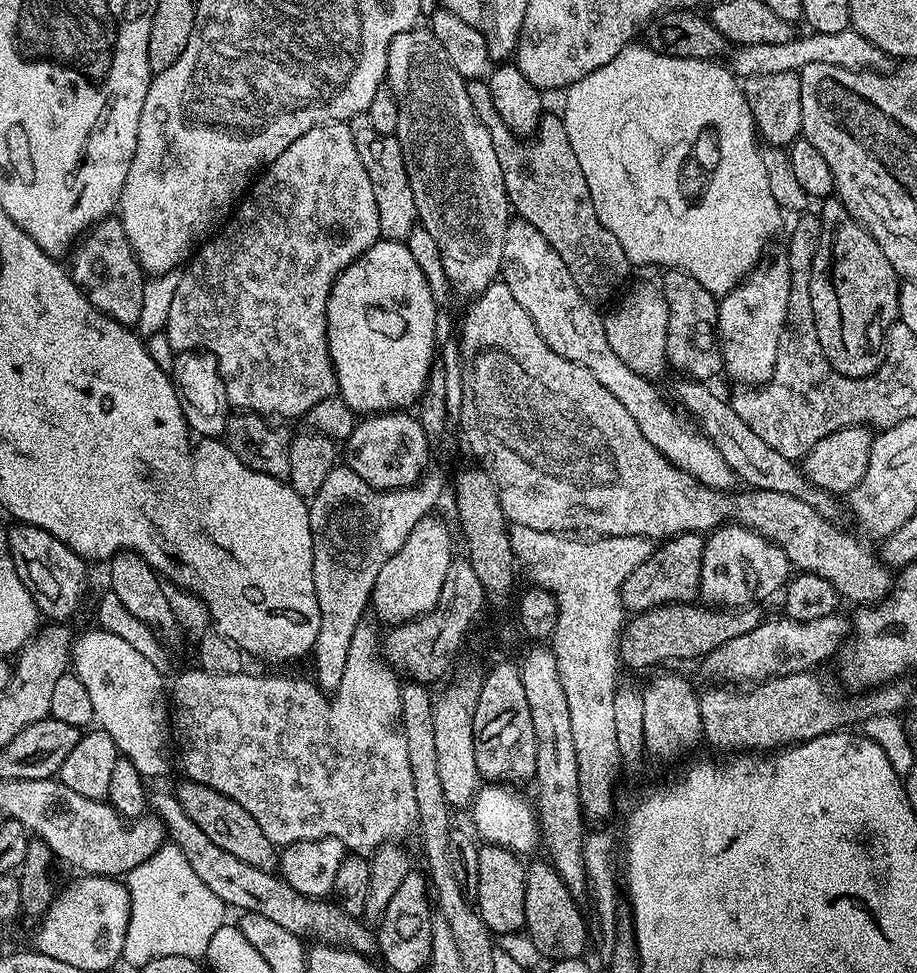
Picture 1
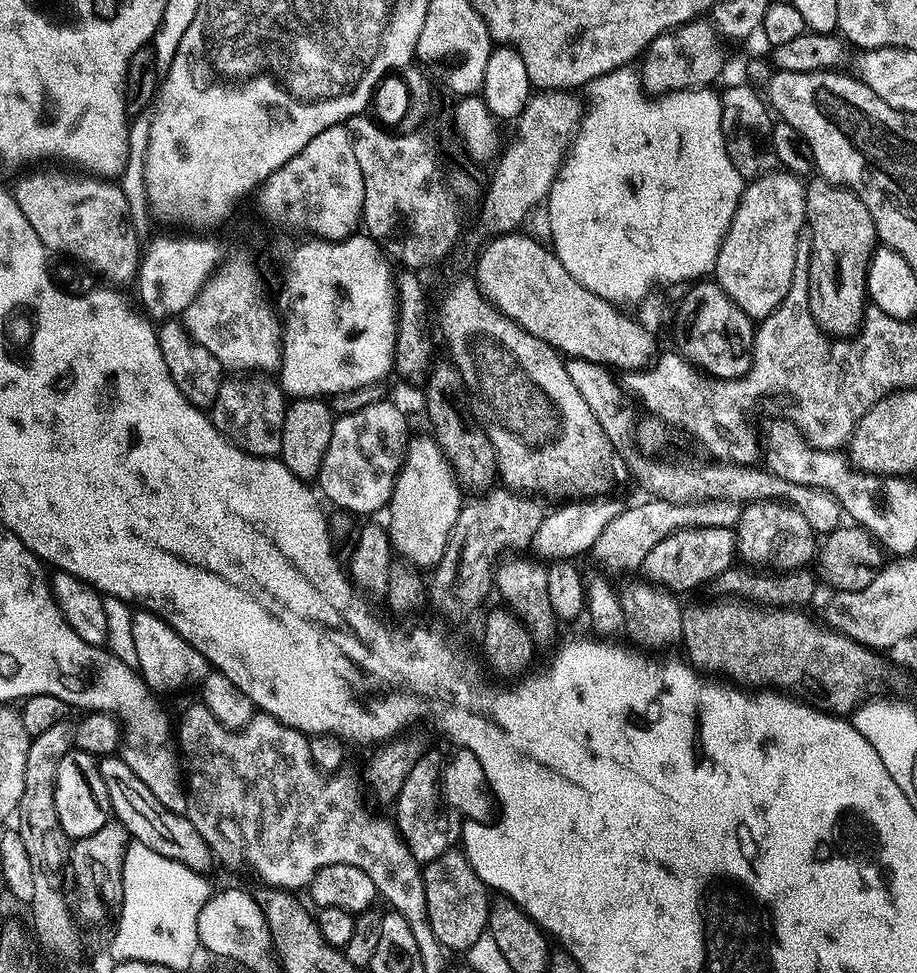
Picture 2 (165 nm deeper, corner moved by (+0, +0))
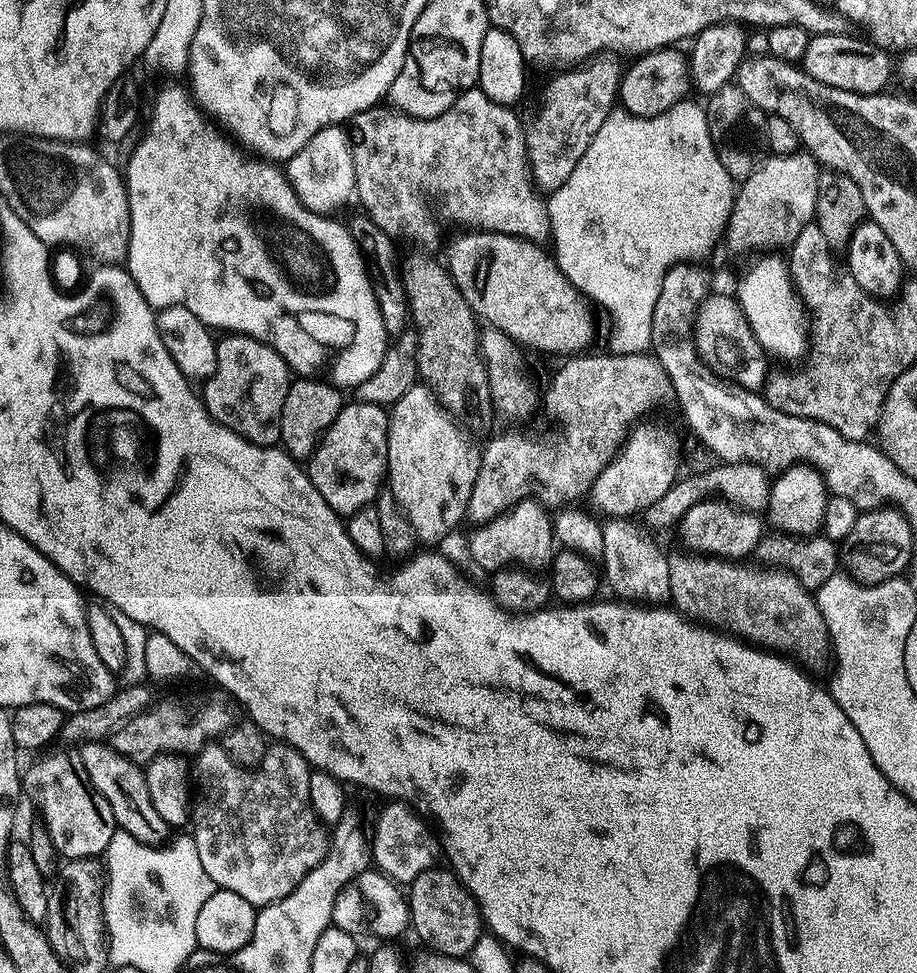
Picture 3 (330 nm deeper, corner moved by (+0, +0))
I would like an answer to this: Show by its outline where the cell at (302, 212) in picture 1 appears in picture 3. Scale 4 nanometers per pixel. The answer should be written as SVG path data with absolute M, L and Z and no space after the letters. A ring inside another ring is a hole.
M340 126L318 130L318 134L314 134L314 138L310 138L310 142L306 142L306 146L302 146L302 150L298 150L298 154L294 154L286 161L286 175L301 202L310 211L321 214L335 213L335 208L340 208L348 199L353 199L356 191L354 158L352 157L352 145L349 133Z

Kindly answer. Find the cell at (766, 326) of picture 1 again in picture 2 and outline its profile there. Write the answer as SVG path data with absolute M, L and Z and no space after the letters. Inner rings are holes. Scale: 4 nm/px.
M777 170L769 172L767 176L757 176L740 196L730 230L718 250L715 283L753 322L766 319L779 306L782 298L786 298L786 290L790 290L790 282L794 278L794 258L798 254L798 234L806 228L804 190L801 177L790 172Z

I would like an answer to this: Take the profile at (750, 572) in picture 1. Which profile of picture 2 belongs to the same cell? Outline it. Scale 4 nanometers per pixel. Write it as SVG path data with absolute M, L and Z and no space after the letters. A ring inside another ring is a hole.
M762 500L747 505L741 511L734 531L739 559L748 566L767 566L782 572L804 570L811 560L813 563L818 552L818 536L810 523L798 510L779 500Z

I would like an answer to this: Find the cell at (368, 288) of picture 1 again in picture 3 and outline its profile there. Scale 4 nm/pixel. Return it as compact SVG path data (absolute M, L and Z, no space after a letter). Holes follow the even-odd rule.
M180 84L166 85L152 104L152 117L148 120L144 137L129 154L128 165L123 165L122 168L130 220L130 240L126 257L128 273L132 275L138 290L142 290L146 302L153 310L184 304L186 310L194 314L194 318L198 318L213 330L224 328L220 330L228 334L252 336L263 344L271 344L293 373L304 378L316 378L326 374L327 379L337 388L355 390L375 374L390 347L390 337L382 326L382 314L378 314L378 302L374 298L372 283L364 265L364 254L358 250L354 238L348 233L347 223L340 221L339 224L338 221L332 220L336 218L331 215L312 212L301 202L283 167L263 158L248 160L247 155L249 156L249 153L235 139L225 135L221 125L197 103L195 96L185 85L184 88Z

